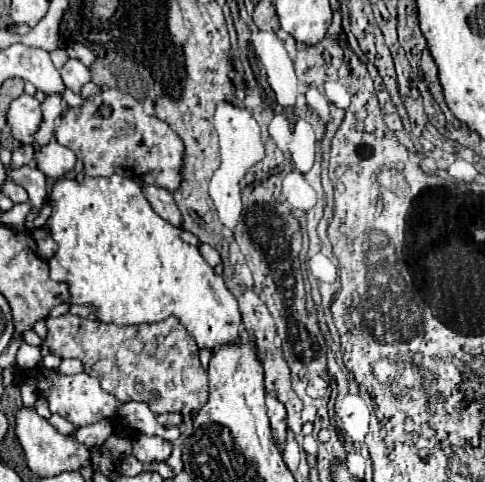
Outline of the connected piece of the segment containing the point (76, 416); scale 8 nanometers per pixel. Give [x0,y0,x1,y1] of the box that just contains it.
[35,366,121,426]

